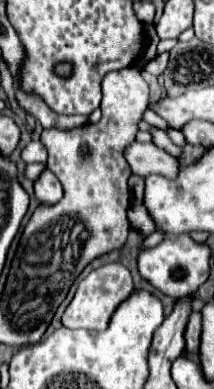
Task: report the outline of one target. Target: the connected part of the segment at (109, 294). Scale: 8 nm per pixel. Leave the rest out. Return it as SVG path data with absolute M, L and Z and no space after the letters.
M112 262L112 264L104 264L96 270L92 270L80 284L76 290L76 296L72 298L72 302L68 304L66 312L62 314L62 324L66 328L84 328L84 330L106 330L112 312L116 310L116 306L126 300L134 290L132 284L132 276L130 270L120 264L120 262Z

